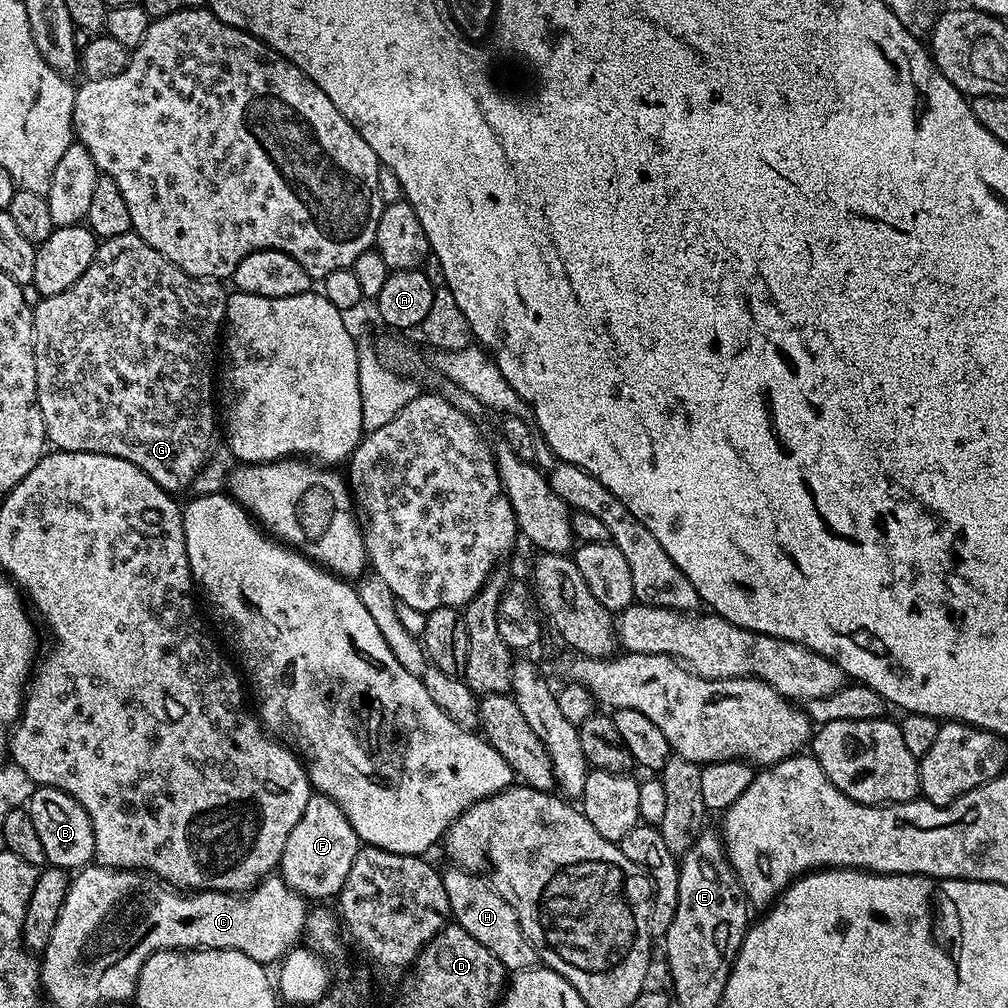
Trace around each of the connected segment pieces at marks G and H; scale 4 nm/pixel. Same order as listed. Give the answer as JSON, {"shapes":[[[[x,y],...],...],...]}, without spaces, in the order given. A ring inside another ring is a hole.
{"shapes":[[[[130,231],[126,234],[118,234],[114,238],[104,240],[96,249],[96,256],[90,262],[90,266],[86,270],[86,274],[82,274],[82,278],[78,278],[78,282],[74,282],[74,286],[70,286],[66,290],[62,290],[62,294],[54,294],[41,299],[40,303],[35,305],[32,310],[32,352],[36,355],[36,397],[38,398],[38,406],[42,410],[42,422],[44,429],[48,435],[47,443],[53,449],[62,452],[93,452],[94,454],[110,454],[114,458],[126,458],[126,462],[134,462],[134,466],[138,466],[150,478],[154,478],[154,482],[158,482],[158,486],[162,486],[164,491],[169,494],[177,494],[176,492],[184,492],[196,480],[196,475],[200,472],[200,467],[208,460],[208,451],[212,448],[212,435],[215,434],[216,428],[218,432],[218,408],[212,405],[212,371],[218,368],[218,341],[222,336],[222,329],[226,324],[226,313],[228,311],[229,293],[224,292],[225,285],[218,280],[205,280],[198,276],[186,274],[178,266],[174,266],[174,262],[170,262],[162,254],[158,254],[158,250],[154,250],[141,236]]],[[[448,866],[448,869],[443,869],[442,875],[446,898],[450,902],[451,919],[459,924],[462,930],[466,930],[466,934],[470,934],[474,942],[482,942],[482,946],[486,946],[486,950],[490,950],[490,954],[498,958],[498,962],[502,962],[502,966],[509,973],[515,974],[537,967],[536,948],[526,938],[518,922],[518,914],[514,914],[510,902],[506,902],[502,894],[495,892],[484,877],[475,876],[465,868]]]]}

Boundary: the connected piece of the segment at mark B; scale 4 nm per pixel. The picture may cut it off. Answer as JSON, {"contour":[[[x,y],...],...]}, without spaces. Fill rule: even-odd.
{"contour":[[[37,787],[26,805],[34,826],[38,829],[38,838],[42,838],[44,859],[51,867],[65,870],[79,870],[93,863],[94,830],[86,810],[70,794],[57,788]]]}

